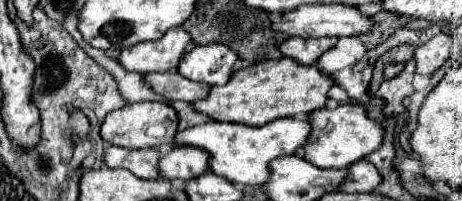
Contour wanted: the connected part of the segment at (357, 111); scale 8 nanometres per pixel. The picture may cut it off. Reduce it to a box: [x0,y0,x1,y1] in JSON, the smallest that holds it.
[304,104,384,168]

